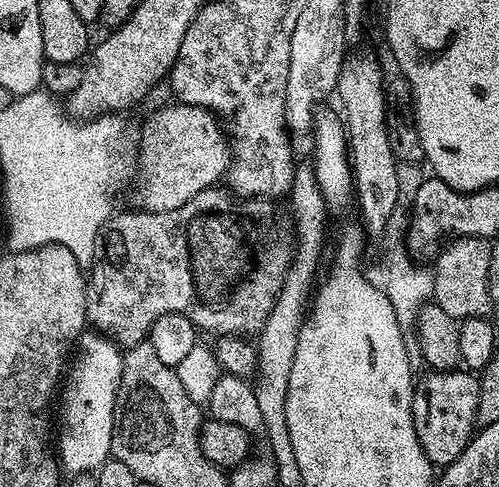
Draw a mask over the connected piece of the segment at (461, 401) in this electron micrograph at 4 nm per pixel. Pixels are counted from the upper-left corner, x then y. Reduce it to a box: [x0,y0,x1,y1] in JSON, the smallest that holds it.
[412,368,478,467]

